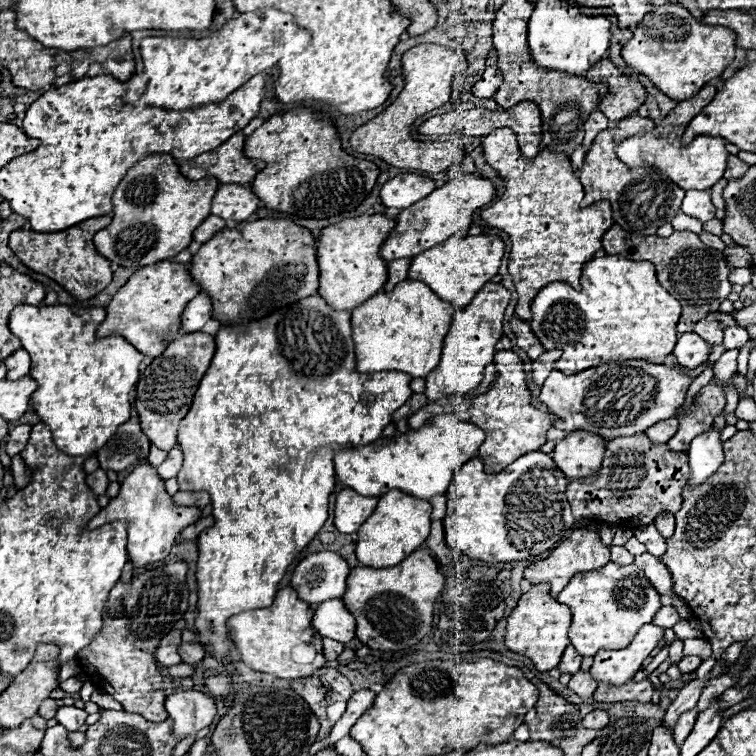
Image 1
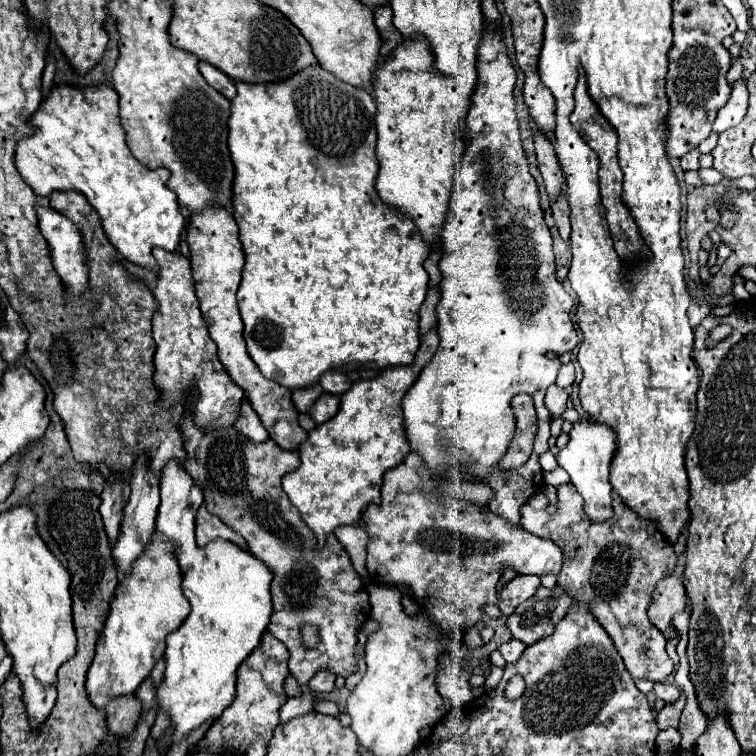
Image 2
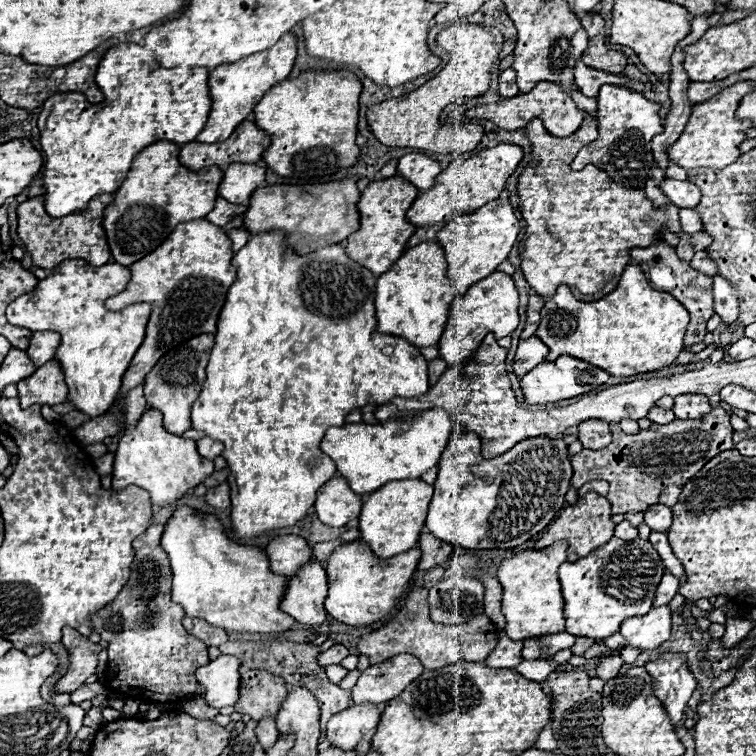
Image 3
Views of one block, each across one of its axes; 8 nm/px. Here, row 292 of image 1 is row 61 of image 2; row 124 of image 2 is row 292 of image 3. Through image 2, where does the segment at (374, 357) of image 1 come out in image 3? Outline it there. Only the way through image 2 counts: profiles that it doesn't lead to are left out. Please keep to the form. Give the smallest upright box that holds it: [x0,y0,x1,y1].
[376,242,456,348]

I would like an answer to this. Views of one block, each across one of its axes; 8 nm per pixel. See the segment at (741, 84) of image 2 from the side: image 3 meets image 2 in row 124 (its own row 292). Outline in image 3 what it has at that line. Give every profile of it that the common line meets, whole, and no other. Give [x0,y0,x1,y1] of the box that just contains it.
[714,276,738,324]

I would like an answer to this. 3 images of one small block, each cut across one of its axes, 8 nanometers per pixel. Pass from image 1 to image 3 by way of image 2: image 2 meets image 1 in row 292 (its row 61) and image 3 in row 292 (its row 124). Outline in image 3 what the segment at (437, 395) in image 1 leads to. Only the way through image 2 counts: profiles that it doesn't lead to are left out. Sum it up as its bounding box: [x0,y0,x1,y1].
[438,272,518,370]

